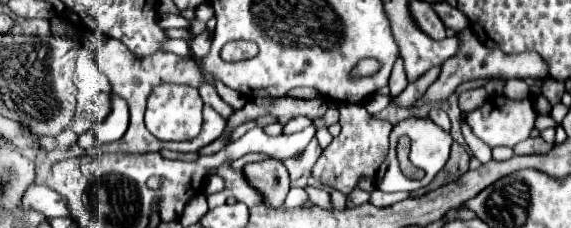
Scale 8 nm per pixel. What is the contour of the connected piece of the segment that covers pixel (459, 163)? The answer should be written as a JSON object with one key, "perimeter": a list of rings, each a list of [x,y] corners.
{"perimeter":[[[454,141],[454,143],[452,143],[452,151],[450,151],[450,159],[448,159],[446,167],[434,177],[434,181],[432,181],[428,187],[414,191],[412,197],[420,197],[420,195],[424,195],[424,193],[428,193],[428,191],[432,191],[432,189],[438,189],[438,187],[446,185],[448,181],[458,179],[462,173],[468,171],[468,161],[470,161],[470,155],[466,153],[466,149],[464,149],[460,143]]]}

